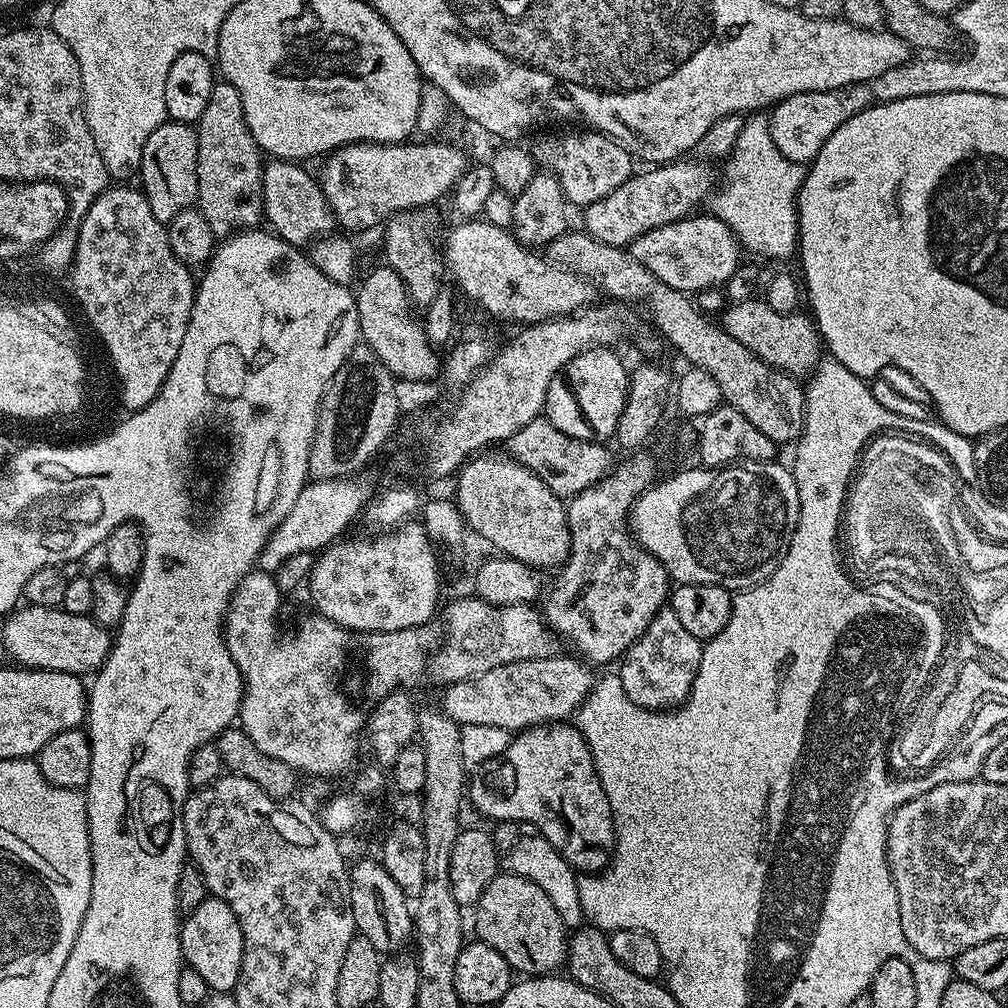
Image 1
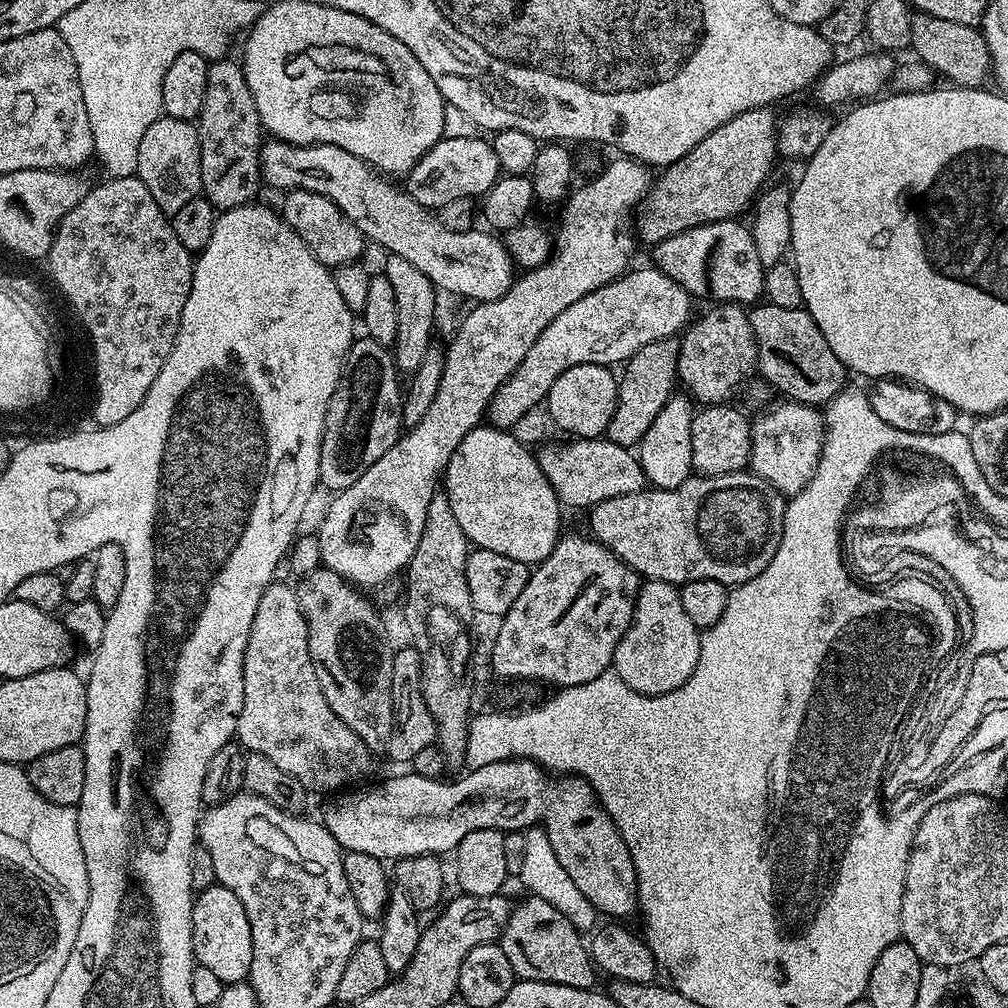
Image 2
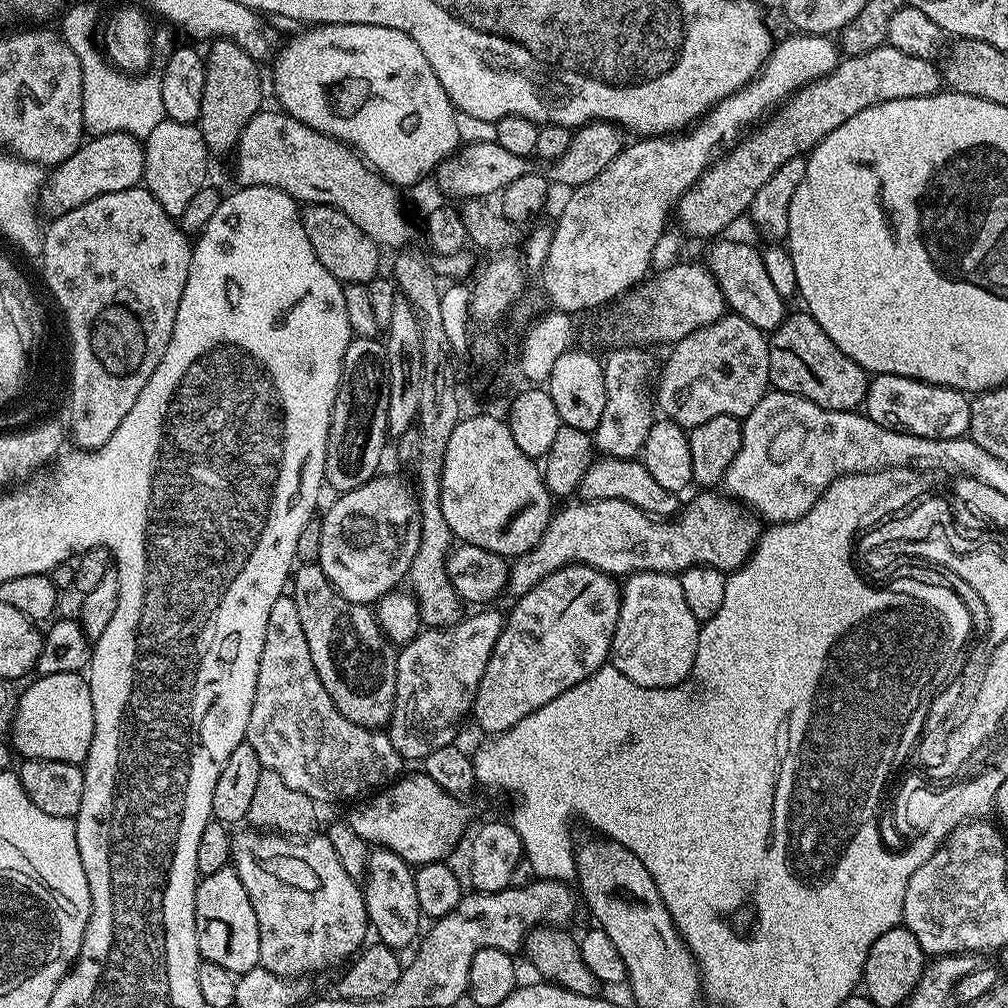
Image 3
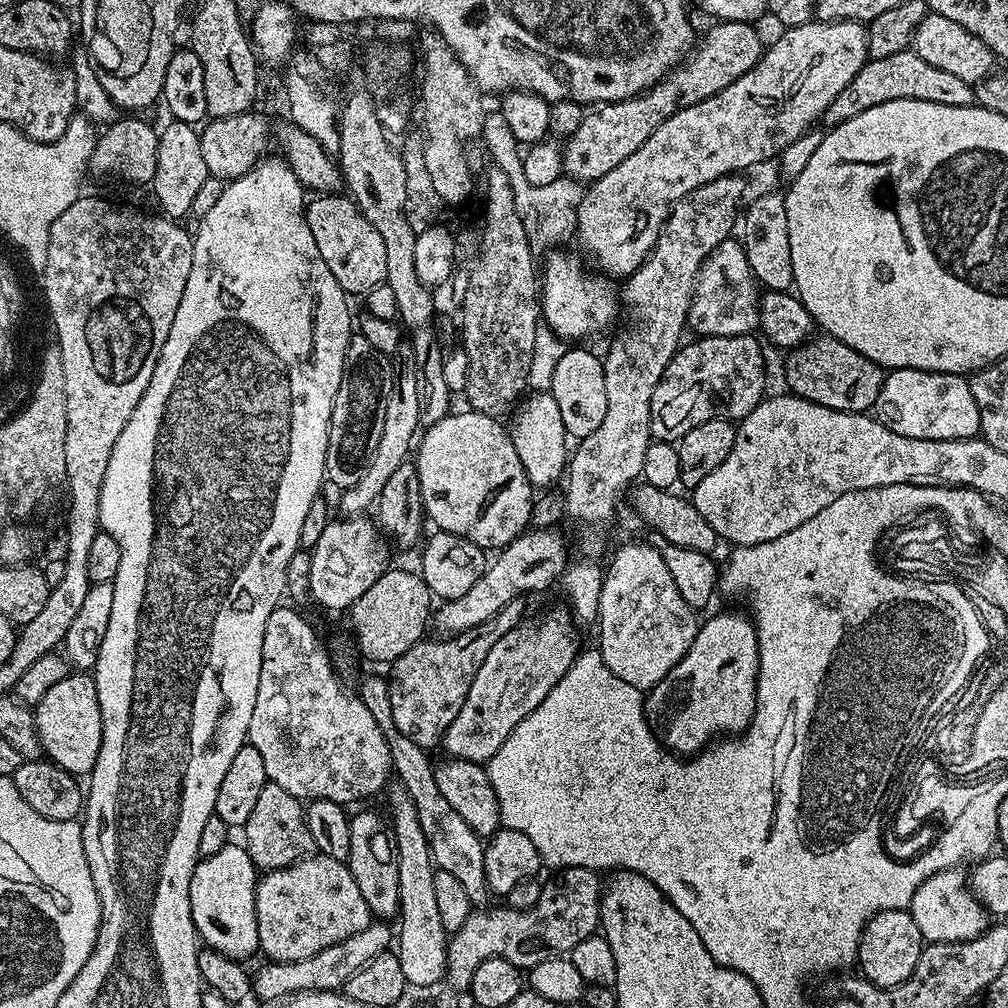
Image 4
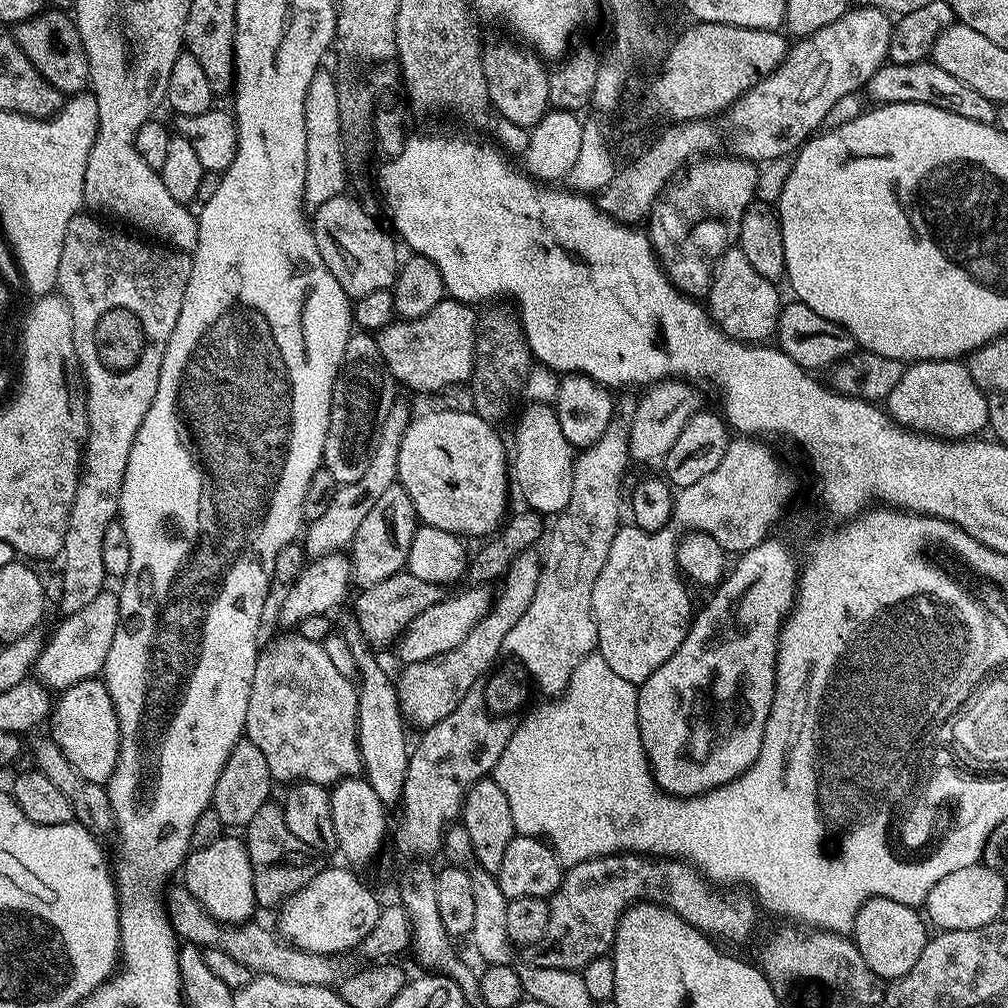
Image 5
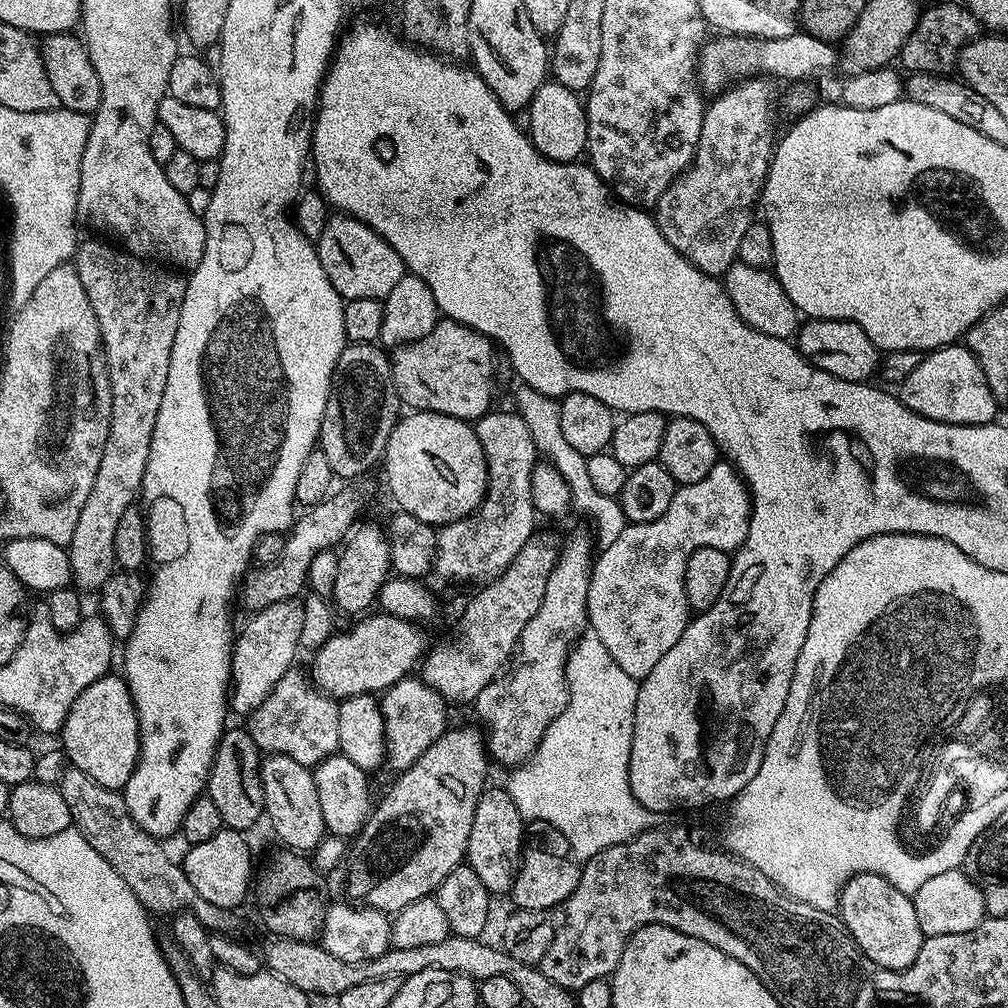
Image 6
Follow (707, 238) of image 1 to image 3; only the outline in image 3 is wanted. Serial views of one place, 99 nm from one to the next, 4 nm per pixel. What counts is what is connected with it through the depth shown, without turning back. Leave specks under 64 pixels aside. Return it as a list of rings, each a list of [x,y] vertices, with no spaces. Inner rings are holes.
[[[720,238],[713,243],[717,244],[709,250],[706,266],[723,290],[727,307],[735,315],[746,318],[746,322],[758,326],[765,334],[771,334],[784,320],[786,299],[774,290],[759,247],[751,248],[748,244],[735,244],[732,240],[724,239],[728,238]]]

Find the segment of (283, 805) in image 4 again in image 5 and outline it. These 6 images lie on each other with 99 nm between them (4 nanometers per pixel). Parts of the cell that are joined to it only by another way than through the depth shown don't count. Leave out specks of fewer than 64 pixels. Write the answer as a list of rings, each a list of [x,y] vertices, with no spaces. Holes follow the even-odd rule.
[[[269,802],[264,804],[262,810],[258,810],[258,814],[254,814],[254,818],[250,818],[242,839],[250,854],[250,866],[252,867],[252,877],[254,878],[254,898],[261,909],[272,907],[272,909],[275,909],[283,904],[285,900],[289,900],[296,892],[302,891],[326,867],[325,853],[306,846],[306,842],[301,842],[299,838],[294,838],[294,833],[290,831],[290,826],[286,826],[284,809],[279,803]]]

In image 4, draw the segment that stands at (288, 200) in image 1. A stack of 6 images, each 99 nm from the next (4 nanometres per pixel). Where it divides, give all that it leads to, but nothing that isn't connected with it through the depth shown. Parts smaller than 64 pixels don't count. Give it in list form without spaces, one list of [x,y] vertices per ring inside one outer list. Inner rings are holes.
[[[320,194],[309,199],[306,204],[306,215],[310,234],[314,234],[314,242],[318,242],[318,251],[330,266],[330,274],[338,278],[338,282],[349,294],[366,294],[370,289],[387,281],[386,246],[382,242],[378,230],[366,222],[362,210],[347,194]]]

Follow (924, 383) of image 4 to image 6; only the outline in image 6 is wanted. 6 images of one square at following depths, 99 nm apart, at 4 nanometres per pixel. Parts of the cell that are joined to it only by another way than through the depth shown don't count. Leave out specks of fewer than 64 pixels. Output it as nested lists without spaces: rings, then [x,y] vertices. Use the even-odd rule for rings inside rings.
[[[963,343],[946,344],[925,355],[914,366],[910,378],[898,385],[900,401],[922,418],[947,424],[990,424],[997,419],[998,402],[986,386],[986,374],[978,366],[976,355]]]

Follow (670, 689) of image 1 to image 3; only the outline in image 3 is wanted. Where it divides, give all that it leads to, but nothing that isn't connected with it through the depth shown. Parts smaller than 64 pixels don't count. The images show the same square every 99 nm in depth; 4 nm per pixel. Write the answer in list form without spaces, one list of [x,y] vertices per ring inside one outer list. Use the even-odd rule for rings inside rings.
[[[667,572],[631,573],[622,584],[610,663],[622,670],[630,682],[638,682],[638,686],[674,688],[683,685],[696,665],[700,625],[690,610],[678,606],[678,580],[675,575]]]

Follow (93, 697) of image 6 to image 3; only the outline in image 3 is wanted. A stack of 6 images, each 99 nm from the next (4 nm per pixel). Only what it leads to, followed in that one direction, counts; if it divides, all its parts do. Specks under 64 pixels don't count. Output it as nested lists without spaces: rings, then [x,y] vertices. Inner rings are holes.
[[[80,672],[54,673],[49,676],[37,675],[35,679],[36,681],[34,681],[25,692],[23,689],[23,691],[19,693],[16,702],[16,714],[10,729],[10,743],[15,755],[24,760],[57,760],[58,762],[70,762],[71,764],[83,765],[84,761],[88,758],[90,742],[94,738],[94,702],[90,698],[90,686],[88,685],[87,679],[85,679]]]

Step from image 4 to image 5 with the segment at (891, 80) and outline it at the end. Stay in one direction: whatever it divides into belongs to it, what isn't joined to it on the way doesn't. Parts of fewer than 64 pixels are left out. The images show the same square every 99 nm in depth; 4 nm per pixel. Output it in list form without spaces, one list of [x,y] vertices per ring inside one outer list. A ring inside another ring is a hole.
[[[931,59],[919,60],[913,64],[894,64],[885,62],[873,74],[866,85],[866,96],[877,105],[886,104],[925,104],[938,110],[946,110],[950,114],[958,114],[962,118],[970,118],[970,122],[996,124],[998,120],[997,105],[990,98],[982,98],[978,90],[970,90],[966,82],[958,82],[954,74],[942,70],[942,66],[933,64]]]

